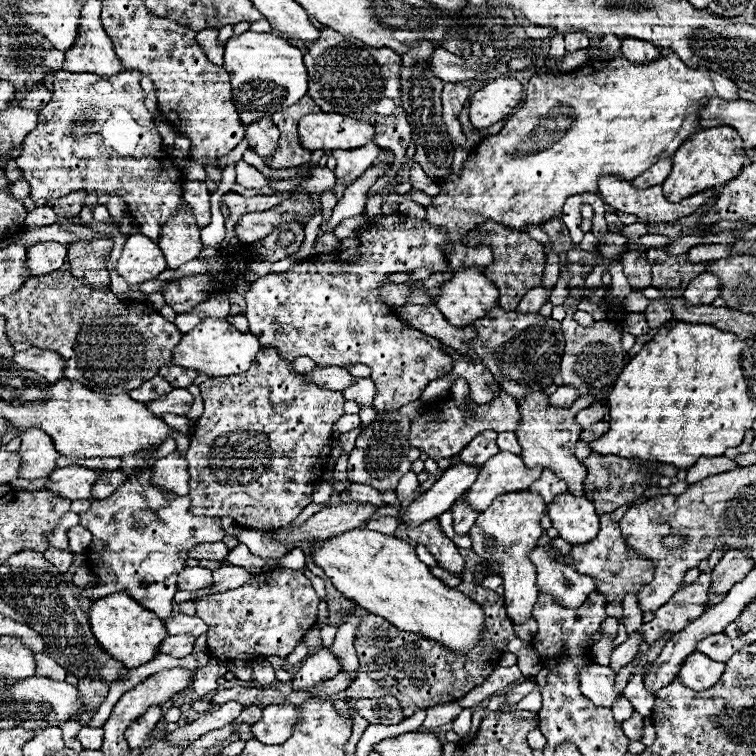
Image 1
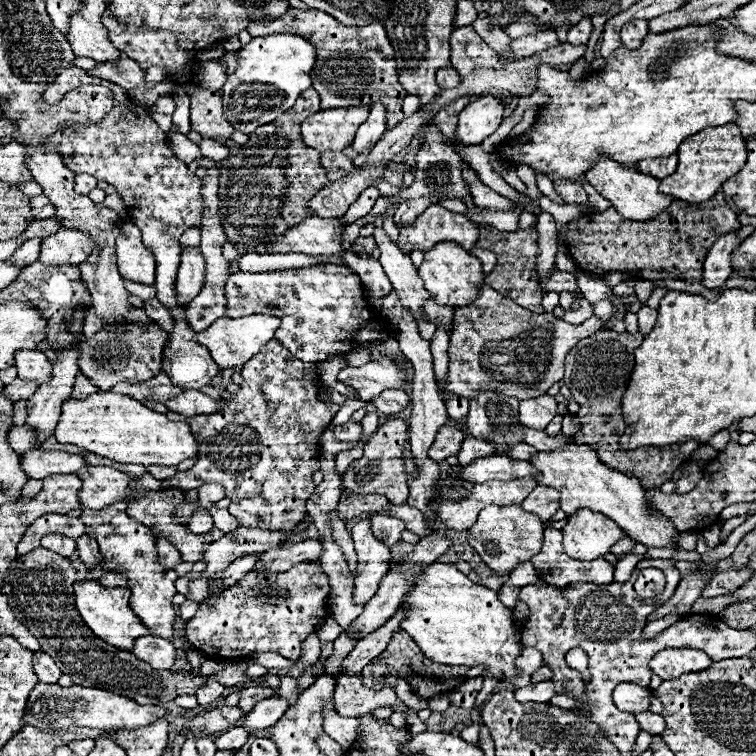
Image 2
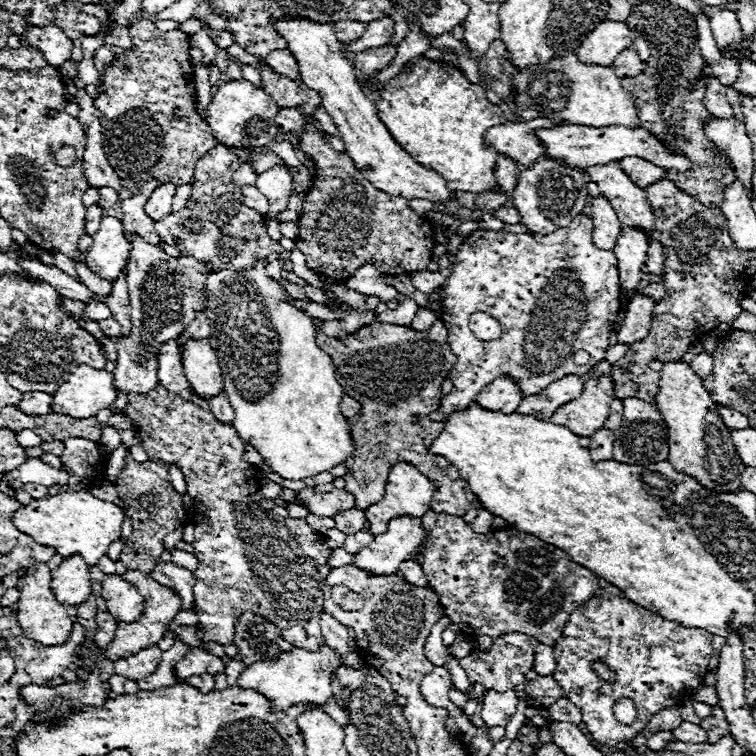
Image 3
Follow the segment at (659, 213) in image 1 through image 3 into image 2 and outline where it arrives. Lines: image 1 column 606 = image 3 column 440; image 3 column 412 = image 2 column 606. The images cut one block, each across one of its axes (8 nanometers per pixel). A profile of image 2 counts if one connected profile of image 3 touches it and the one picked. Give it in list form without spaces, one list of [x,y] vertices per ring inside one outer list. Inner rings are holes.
[[[602,158],[598,160],[586,174],[584,174],[586,182],[590,182],[606,200],[612,202],[612,206],[626,218],[626,220],[652,220],[656,218],[662,210],[666,210],[674,198],[666,196],[658,190],[660,180],[640,174],[634,168],[622,168],[622,164]]]

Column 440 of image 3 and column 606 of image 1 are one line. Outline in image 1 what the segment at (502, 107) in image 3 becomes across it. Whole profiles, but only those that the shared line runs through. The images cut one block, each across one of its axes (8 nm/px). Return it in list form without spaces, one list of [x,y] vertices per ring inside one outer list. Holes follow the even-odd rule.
[[[674,52],[644,66],[632,64],[618,54],[614,60],[588,62],[560,78],[546,72],[532,76],[524,106],[504,122],[504,128],[496,136],[480,140],[470,150],[460,174],[450,172],[440,180],[442,192],[426,206],[426,222],[446,230],[448,244],[444,256],[448,266],[468,268],[492,264],[494,256],[488,246],[464,244],[464,238],[486,220],[526,232],[530,224],[540,226],[544,222],[560,220],[562,206],[570,196],[598,192],[600,176],[620,176],[620,180],[632,182],[656,160],[670,158],[692,130],[696,130],[698,112],[712,96],[730,96],[732,100],[738,100],[738,86],[706,68],[688,68]]]

